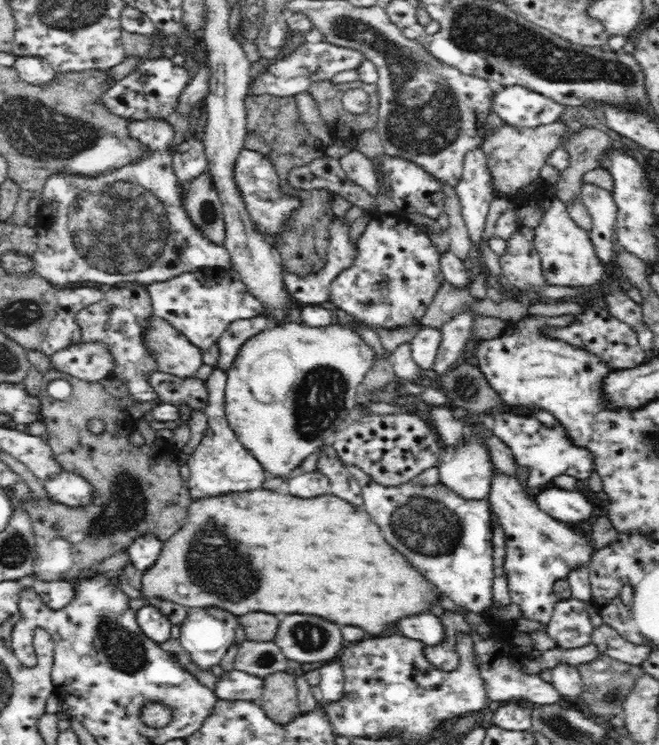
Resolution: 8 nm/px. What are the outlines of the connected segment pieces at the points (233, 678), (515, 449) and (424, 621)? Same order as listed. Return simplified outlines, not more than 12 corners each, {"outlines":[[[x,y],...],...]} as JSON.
{"outlines":[[[234,669],[218,677],[222,700],[258,702],[264,679]],[[510,412],[478,419],[530,468],[528,486],[560,474],[586,481],[591,455],[558,424]],[[434,614],[400,620],[402,636],[434,646],[442,641],[442,622]]]}

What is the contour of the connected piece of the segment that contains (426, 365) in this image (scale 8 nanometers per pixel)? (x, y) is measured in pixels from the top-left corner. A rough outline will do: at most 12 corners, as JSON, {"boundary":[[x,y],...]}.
{"boundary":[[423,326],[409,342],[425,372],[434,364],[441,329]]}

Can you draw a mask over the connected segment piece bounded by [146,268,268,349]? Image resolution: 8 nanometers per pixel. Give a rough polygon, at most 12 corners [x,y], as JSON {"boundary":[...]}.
{"boundary":[[233,268],[146,288],[153,314],[200,349],[264,316]]}

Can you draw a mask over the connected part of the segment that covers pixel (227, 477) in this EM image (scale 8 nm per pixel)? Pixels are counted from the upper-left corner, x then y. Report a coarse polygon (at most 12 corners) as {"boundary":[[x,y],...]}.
{"boundary":[[227,374],[208,379],[208,428],[187,454],[192,500],[261,489],[262,465],[225,413]]}

